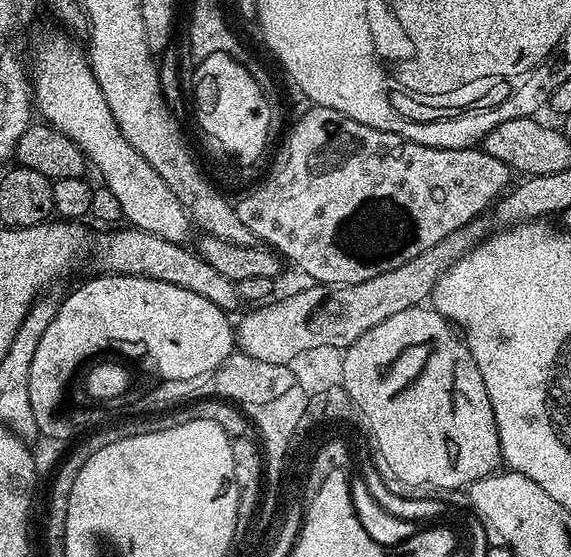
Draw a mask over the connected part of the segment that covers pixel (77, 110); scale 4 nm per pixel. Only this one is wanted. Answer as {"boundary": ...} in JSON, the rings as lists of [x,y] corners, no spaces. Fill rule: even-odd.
{"boundary":[[[56,35],[37,49],[36,64],[31,65],[30,75],[34,80],[30,90],[35,110],[40,110],[39,118],[48,126],[57,127],[83,149],[84,158],[100,170],[103,186],[118,197],[123,218],[140,231],[187,244],[193,238],[192,220],[182,209],[178,197],[170,193],[170,185],[158,177],[150,161],[146,161],[146,157],[126,141],[122,129],[118,129],[118,121],[114,121],[114,113],[110,113],[110,105],[106,105],[106,97],[102,97],[102,89],[88,64],[85,48]]]}

